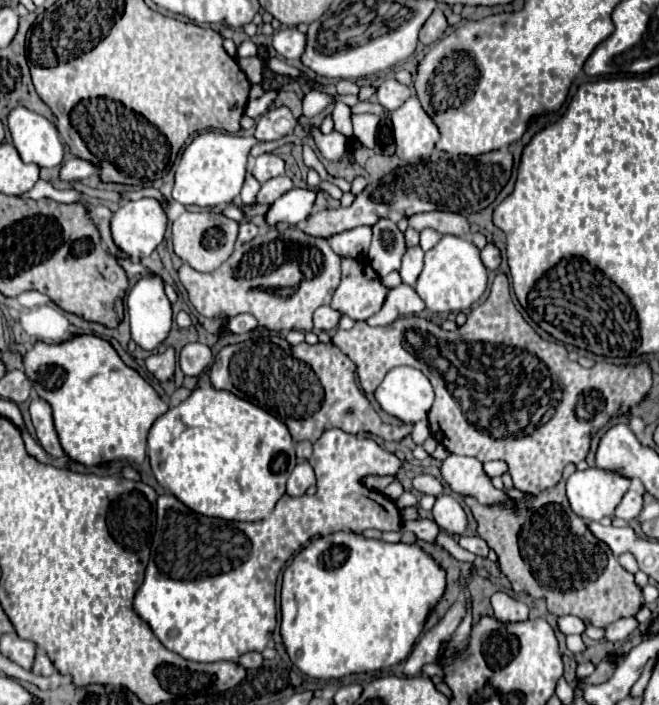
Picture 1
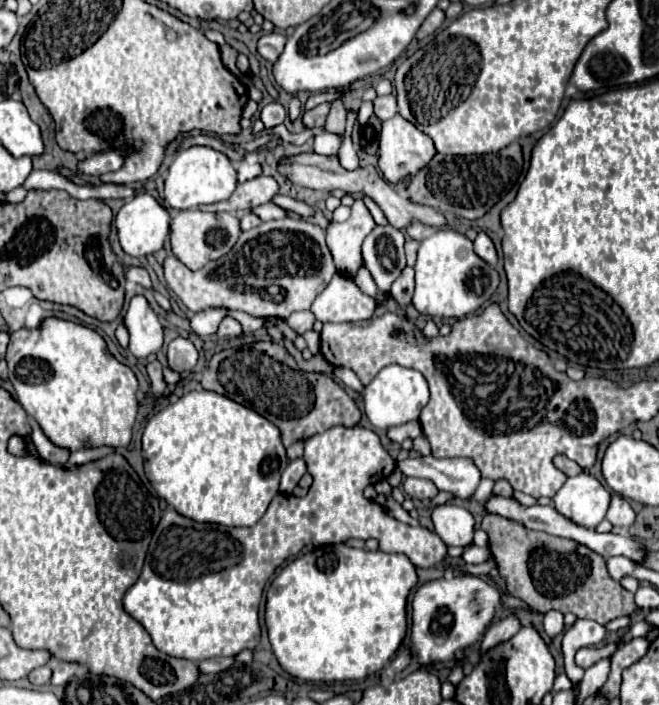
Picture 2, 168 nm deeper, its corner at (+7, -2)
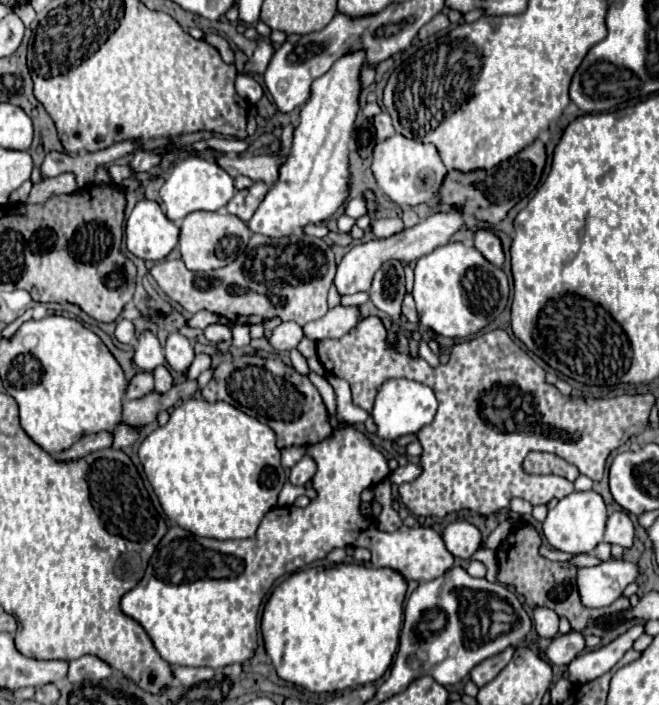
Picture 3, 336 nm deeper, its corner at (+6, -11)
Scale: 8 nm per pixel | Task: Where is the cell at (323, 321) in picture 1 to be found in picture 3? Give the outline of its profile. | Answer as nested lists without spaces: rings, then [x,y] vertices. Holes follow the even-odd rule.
[[[282,322],[270,338],[270,344],[276,350],[292,350],[298,346],[298,342],[304,338],[304,330],[296,322]]]

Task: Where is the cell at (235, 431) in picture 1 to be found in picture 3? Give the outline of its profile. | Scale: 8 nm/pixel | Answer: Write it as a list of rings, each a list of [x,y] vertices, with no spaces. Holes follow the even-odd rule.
[[[190,398],[188,402],[180,404],[164,426],[158,426],[144,438],[138,450],[138,458],[144,466],[148,482],[152,484],[162,504],[164,514],[184,530],[216,540],[252,538],[266,512],[276,506],[278,494],[286,480],[272,428],[252,416],[246,416],[226,402]]]

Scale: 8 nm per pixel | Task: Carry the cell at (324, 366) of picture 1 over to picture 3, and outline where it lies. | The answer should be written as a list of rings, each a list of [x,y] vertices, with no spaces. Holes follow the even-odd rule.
[[[242,356],[230,362],[222,362],[214,368],[214,376],[208,386],[202,388],[202,396],[208,402],[224,400],[234,408],[240,408],[244,414],[260,420],[262,424],[268,424],[276,432],[278,448],[312,446],[332,434],[332,424],[328,420],[320,392],[314,388],[308,376],[298,374],[294,368],[276,358]]]

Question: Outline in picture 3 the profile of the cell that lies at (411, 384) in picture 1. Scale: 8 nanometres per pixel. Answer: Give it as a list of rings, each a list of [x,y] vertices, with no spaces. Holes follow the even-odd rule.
[[[390,378],[378,390],[378,396],[376,396],[376,402],[370,414],[376,424],[376,434],[384,440],[394,442],[398,436],[416,434],[422,426],[430,424],[436,414],[436,408],[438,408],[436,396],[426,384],[420,384],[408,378]]]

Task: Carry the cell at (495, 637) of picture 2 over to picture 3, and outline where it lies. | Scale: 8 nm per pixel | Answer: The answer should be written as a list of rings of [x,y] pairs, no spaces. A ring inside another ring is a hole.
[[[512,646],[512,648],[506,648],[504,652],[500,652],[500,654],[496,654],[496,656],[488,658],[488,660],[484,660],[484,662],[480,662],[480,664],[470,672],[472,682],[474,682],[476,686],[484,686],[486,682],[490,682],[490,680],[510,662],[514,650],[516,650],[514,646]]]

